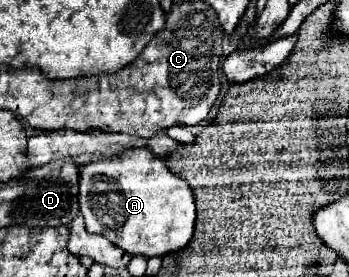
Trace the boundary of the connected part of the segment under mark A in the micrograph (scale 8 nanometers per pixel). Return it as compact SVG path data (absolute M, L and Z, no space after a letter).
M132 148L124 150L118 156L94 160L80 166L80 214L84 216L86 230L94 234L106 236L112 244L120 246L128 254L142 254L150 256L164 256L168 252L182 250L184 244L190 242L196 208L194 208L194 194L188 188L186 180L174 174L160 156L154 158L152 150L146 148Z

